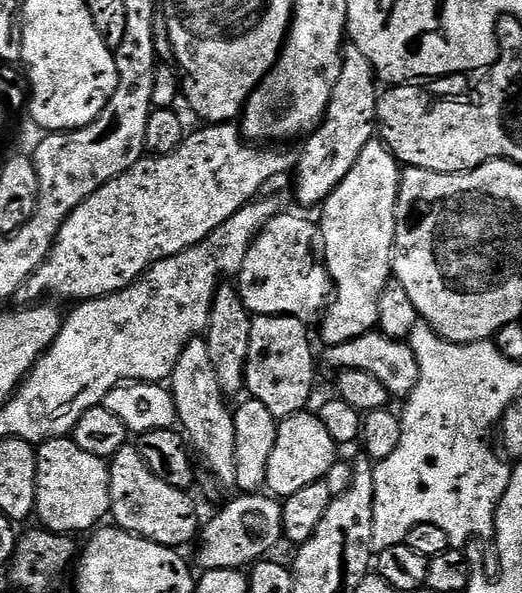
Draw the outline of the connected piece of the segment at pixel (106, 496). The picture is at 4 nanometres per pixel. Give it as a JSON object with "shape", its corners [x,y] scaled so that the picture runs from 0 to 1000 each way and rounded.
{"shape":[[[134,735],[111,737],[100,744],[84,744],[73,752],[71,769],[71,835],[67,836],[67,865],[77,872],[80,890],[102,899],[123,902],[165,901],[180,894],[213,862],[213,794],[207,779],[186,767],[170,767],[170,761],[155,761]]]}

